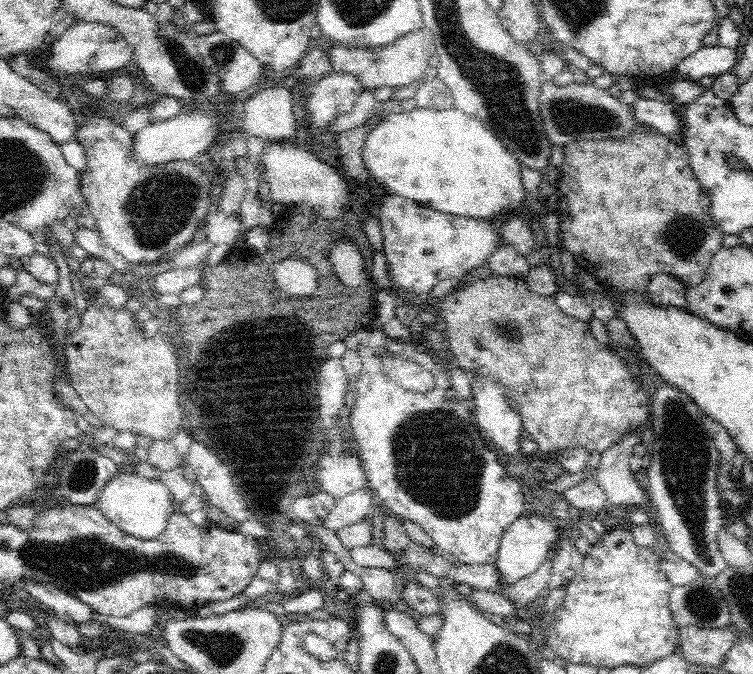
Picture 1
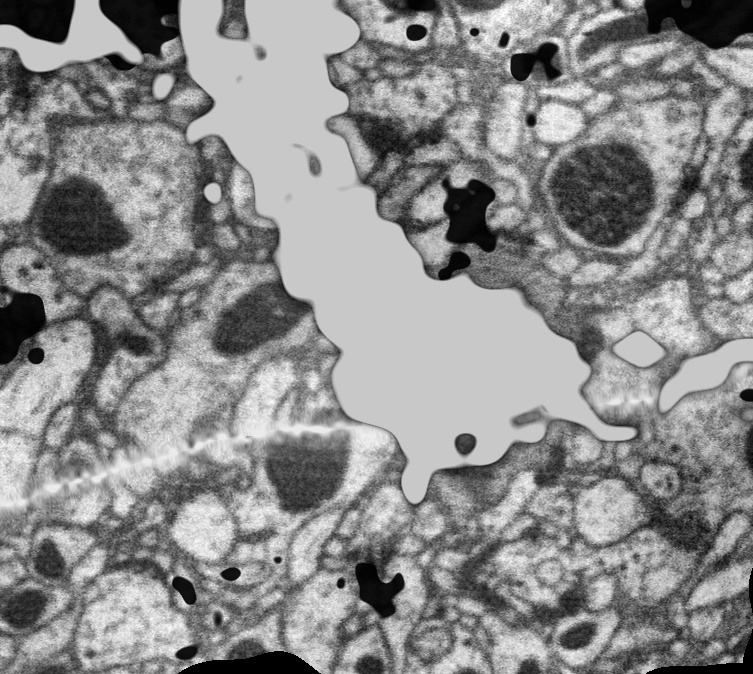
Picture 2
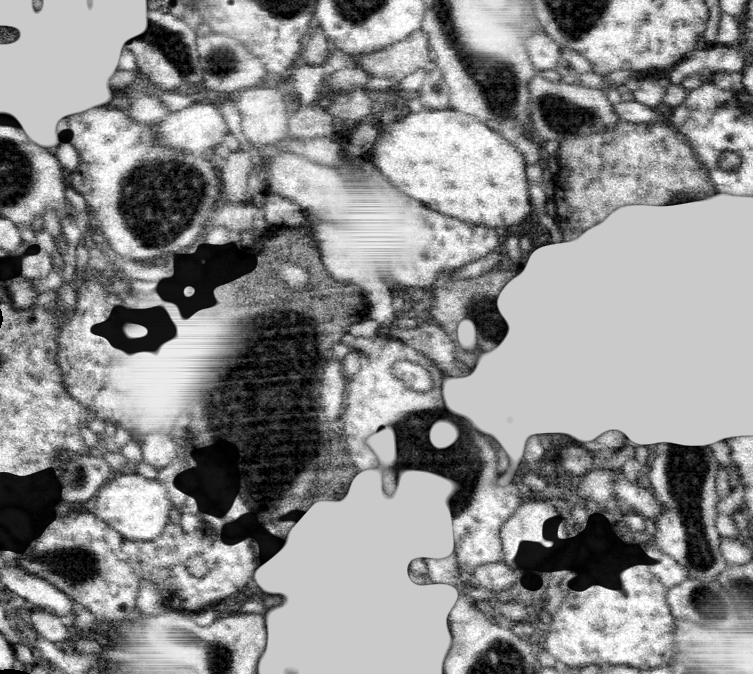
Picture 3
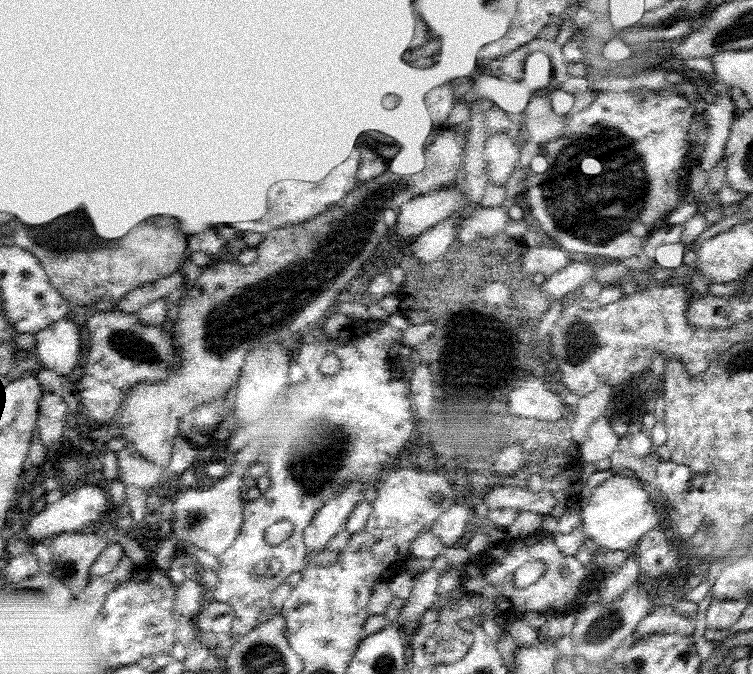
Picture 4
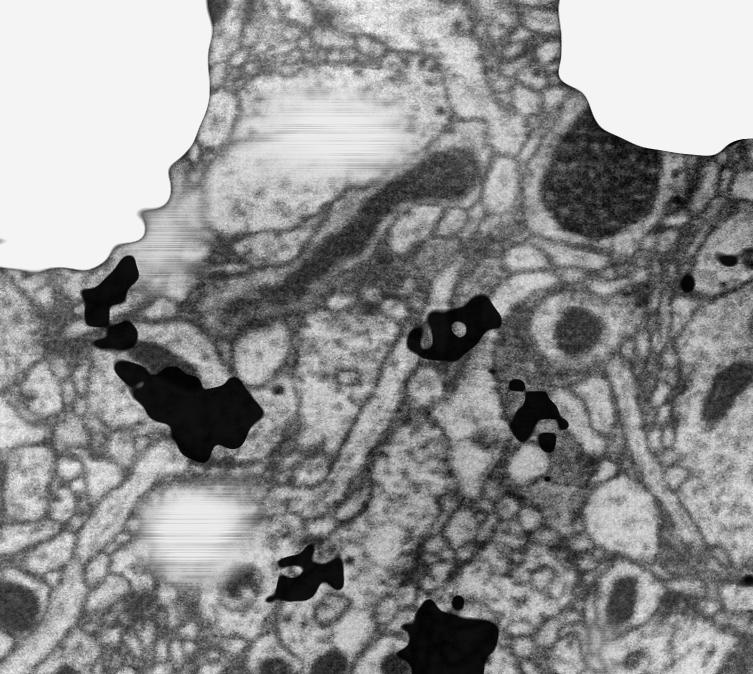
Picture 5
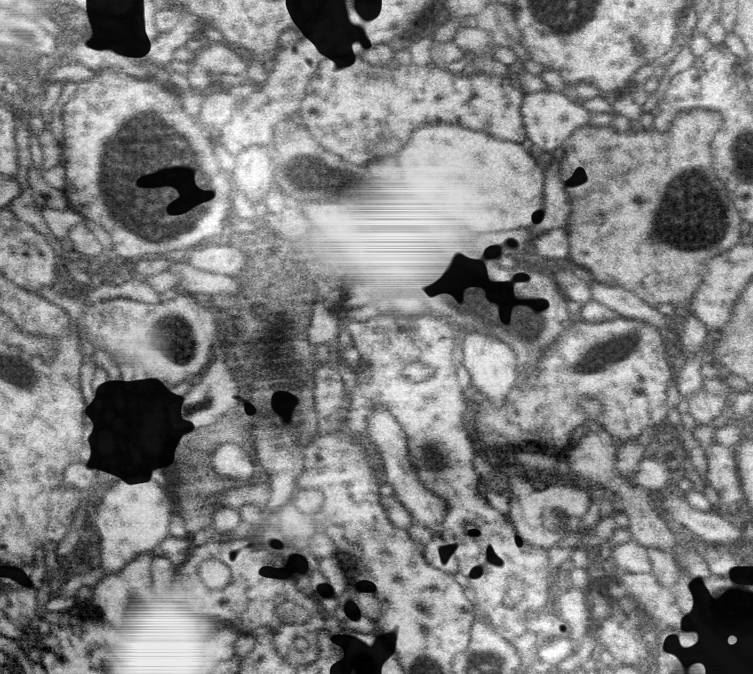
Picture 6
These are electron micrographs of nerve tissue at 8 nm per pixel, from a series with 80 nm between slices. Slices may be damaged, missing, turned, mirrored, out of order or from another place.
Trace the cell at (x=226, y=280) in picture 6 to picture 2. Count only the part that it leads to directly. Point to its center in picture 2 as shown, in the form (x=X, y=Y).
(x=594, y=273)

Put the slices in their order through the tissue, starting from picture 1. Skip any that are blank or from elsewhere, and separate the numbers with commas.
1, 3, 2, 4, 6, 5

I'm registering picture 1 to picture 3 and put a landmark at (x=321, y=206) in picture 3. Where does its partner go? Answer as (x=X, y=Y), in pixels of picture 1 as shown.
(x=321, y=206)

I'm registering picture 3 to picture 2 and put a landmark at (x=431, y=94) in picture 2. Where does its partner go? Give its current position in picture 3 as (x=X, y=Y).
(x=330, y=96)

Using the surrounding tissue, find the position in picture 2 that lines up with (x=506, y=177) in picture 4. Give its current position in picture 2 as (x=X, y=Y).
(x=515, y=175)

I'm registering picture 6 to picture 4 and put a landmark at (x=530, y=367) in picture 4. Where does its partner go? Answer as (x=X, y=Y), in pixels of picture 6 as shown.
(x=222, y=367)

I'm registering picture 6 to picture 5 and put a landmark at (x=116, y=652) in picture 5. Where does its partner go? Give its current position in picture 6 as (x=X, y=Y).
(x=636, y=652)

